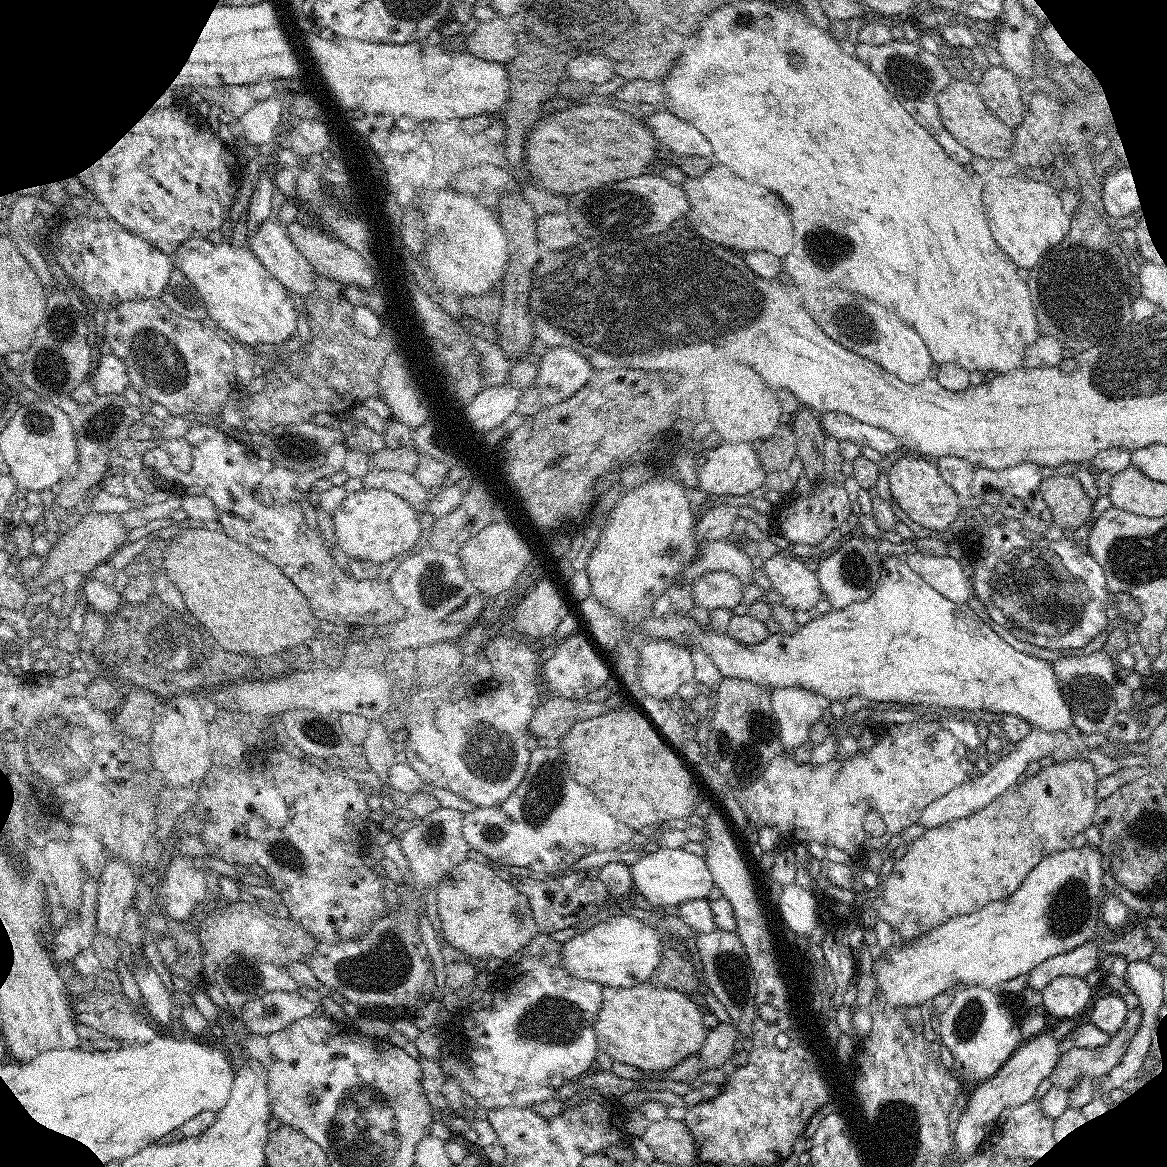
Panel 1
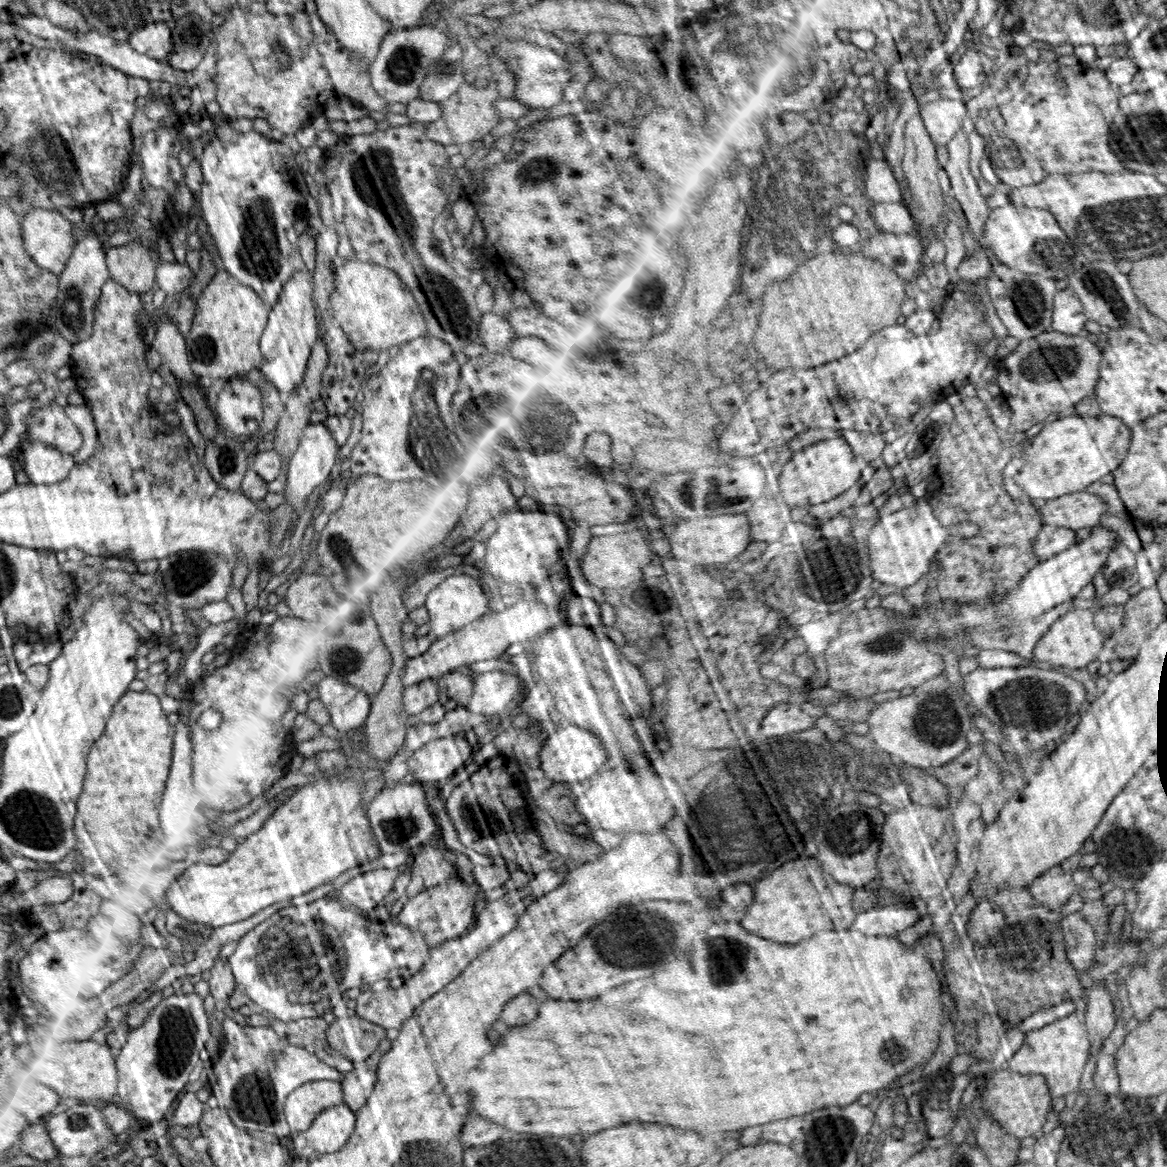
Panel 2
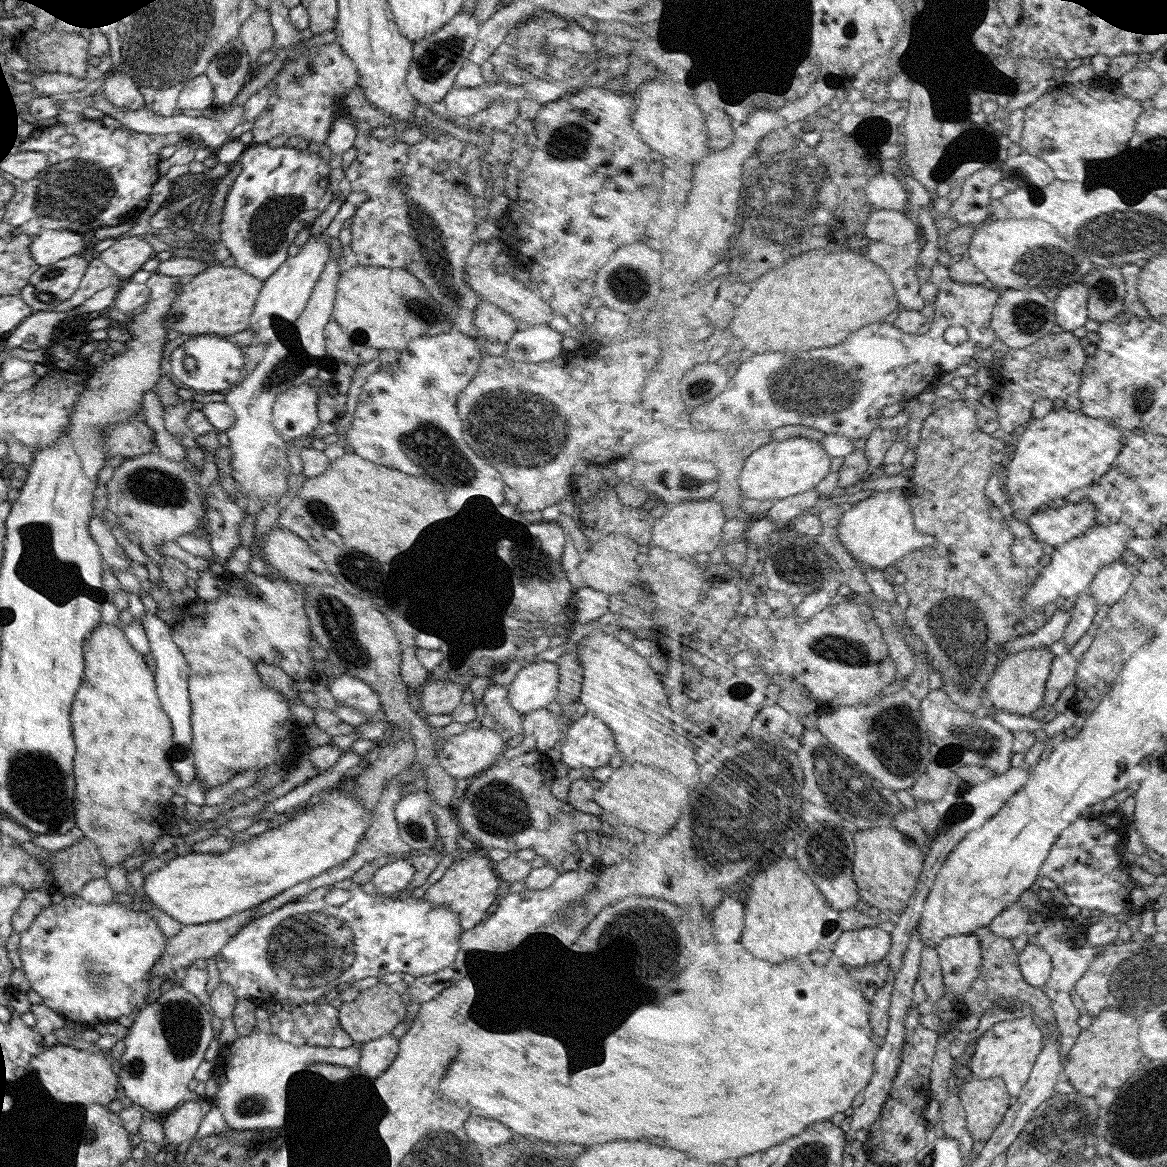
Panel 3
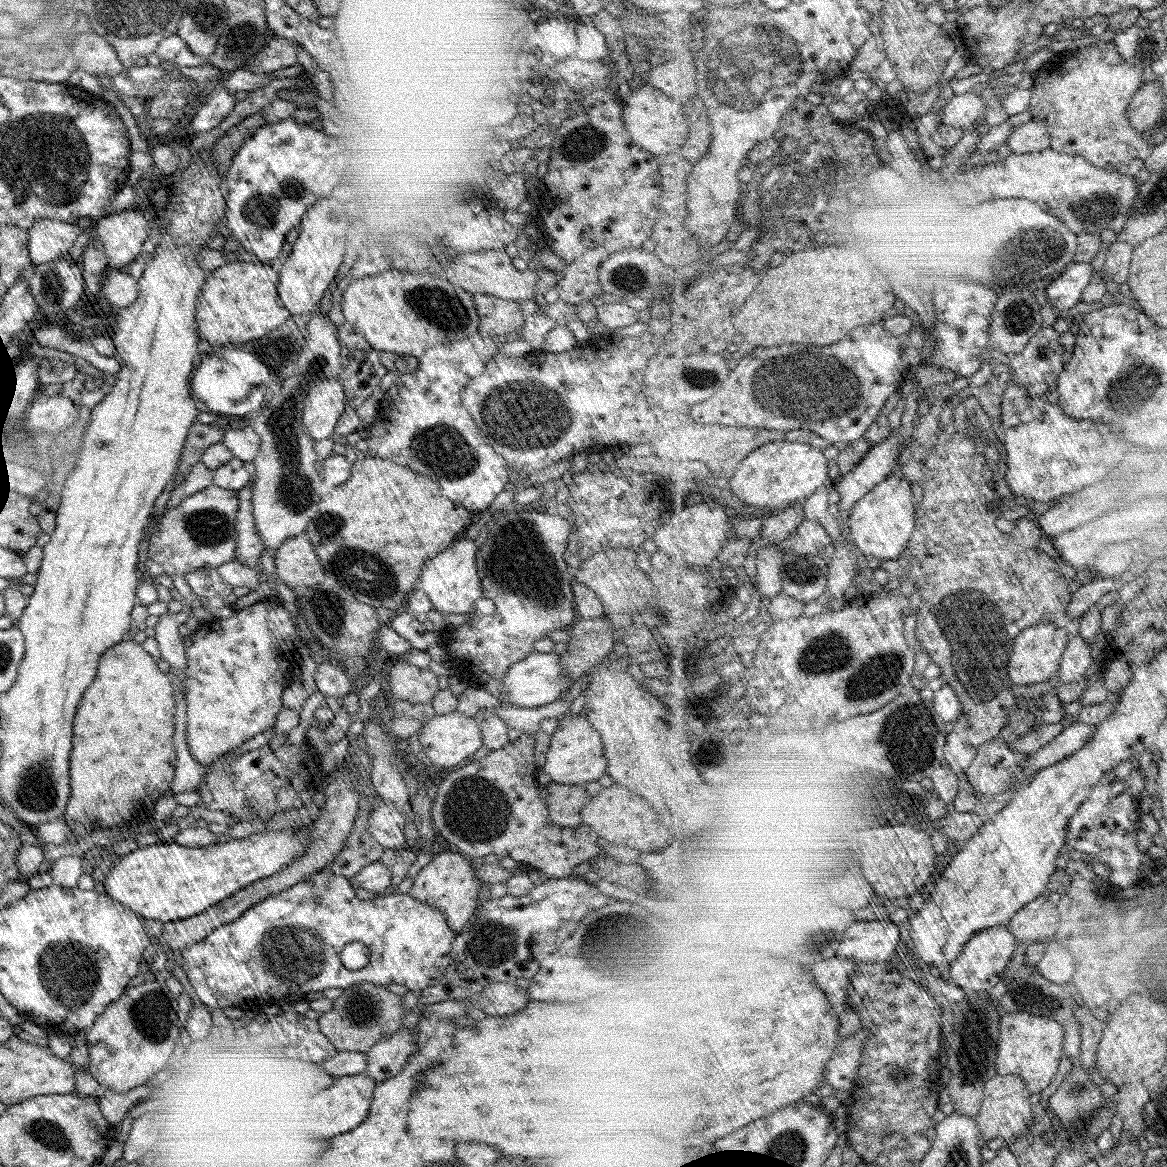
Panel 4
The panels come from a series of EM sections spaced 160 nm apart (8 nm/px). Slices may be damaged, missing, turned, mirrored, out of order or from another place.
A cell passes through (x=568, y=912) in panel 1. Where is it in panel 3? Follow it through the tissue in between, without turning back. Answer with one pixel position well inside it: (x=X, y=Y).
(x=343, y=356)

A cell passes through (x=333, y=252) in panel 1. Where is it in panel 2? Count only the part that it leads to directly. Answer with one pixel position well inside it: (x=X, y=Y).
(x=1053, y=540)

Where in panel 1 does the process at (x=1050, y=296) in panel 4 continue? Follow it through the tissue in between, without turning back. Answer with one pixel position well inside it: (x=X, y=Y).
(x=110, y=375)

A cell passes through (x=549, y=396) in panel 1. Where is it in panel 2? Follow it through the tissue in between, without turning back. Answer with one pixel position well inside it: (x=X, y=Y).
(x=785, y=719)

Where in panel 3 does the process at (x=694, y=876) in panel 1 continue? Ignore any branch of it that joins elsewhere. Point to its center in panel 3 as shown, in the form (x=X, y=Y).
(x=294, y=414)

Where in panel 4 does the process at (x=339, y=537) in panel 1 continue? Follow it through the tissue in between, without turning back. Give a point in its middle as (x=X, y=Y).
(x=785, y=472)

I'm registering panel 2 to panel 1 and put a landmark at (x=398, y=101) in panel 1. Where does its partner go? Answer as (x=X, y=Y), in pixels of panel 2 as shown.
(x=1057, y=776)

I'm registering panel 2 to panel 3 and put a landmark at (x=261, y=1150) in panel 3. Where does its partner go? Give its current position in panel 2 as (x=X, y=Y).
(x=255, y=1156)

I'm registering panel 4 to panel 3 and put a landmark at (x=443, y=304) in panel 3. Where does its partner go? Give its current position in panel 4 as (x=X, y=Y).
(x=458, y=299)

